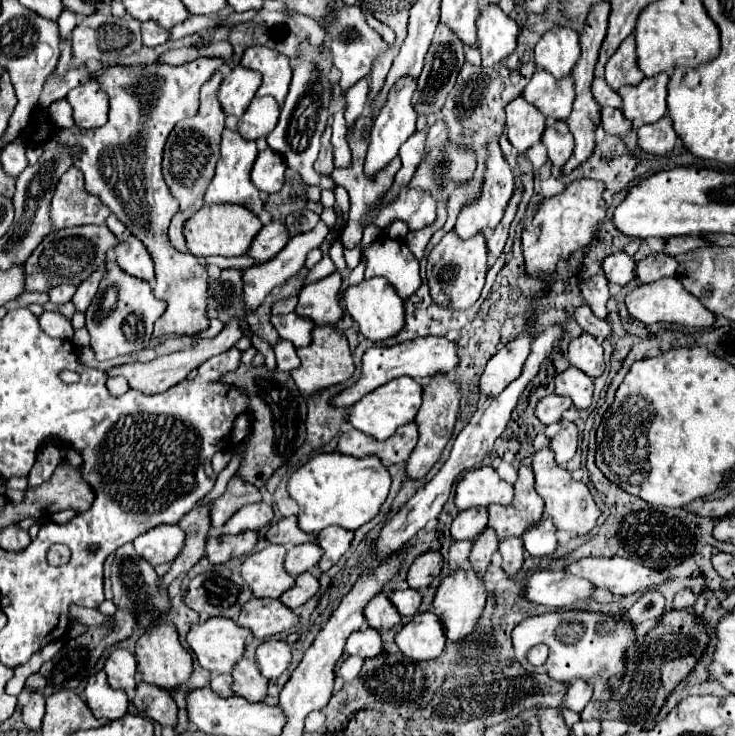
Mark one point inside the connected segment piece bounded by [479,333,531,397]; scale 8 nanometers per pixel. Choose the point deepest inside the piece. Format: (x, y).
(506, 364)

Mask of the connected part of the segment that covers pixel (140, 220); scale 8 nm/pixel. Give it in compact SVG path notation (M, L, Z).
M195 59L185 65L137 65L137 67L123 67L123 65L103 65L97 69L91 79L95 79L101 89L109 97L109 123L99 129L83 131L83 129L61 129L57 135L59 145L75 145L81 147L81 153L73 155L73 167L77 167L85 177L85 189L99 199L119 217L119 221L129 221L129 231L143 241L147 251L155 261L155 285L153 293L167 303L167 311L157 319L155 333L159 335L187 335L193 337L195 333L209 327L207 319L207 271L205 265L199 263L195 255L179 253L171 247L167 239L167 227L171 217L177 213L177 201L169 195L169 187L165 187L161 175L161 155L163 145L167 141L169 131L179 123L179 119L193 117L199 107L199 89L201 85L223 65L223 59Z

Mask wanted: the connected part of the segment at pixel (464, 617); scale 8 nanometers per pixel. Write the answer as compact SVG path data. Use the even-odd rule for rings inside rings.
M457 569L451 575L441 579L437 593L435 593L435 599L433 599L433 611L441 619L445 633L447 633L447 639L461 643L461 641L467 639L467 635L471 635L475 631L475 623L477 623L479 615L483 613L485 599L487 599L485 585L475 575L473 569Z

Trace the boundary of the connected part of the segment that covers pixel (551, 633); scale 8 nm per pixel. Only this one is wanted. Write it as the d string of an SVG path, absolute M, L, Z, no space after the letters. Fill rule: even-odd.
M581 609L571 611L555 611L545 615L535 615L523 619L511 633L515 659L531 673L545 673L555 681L569 683L573 679L583 679L593 687L595 701L609 701L613 697L613 689L609 687L609 679L623 679L625 675L625 659L637 647L635 627L627 617L615 617L605 613L591 613ZM545 643L549 647L549 657L545 665L533 667L527 661L527 651L533 645Z

